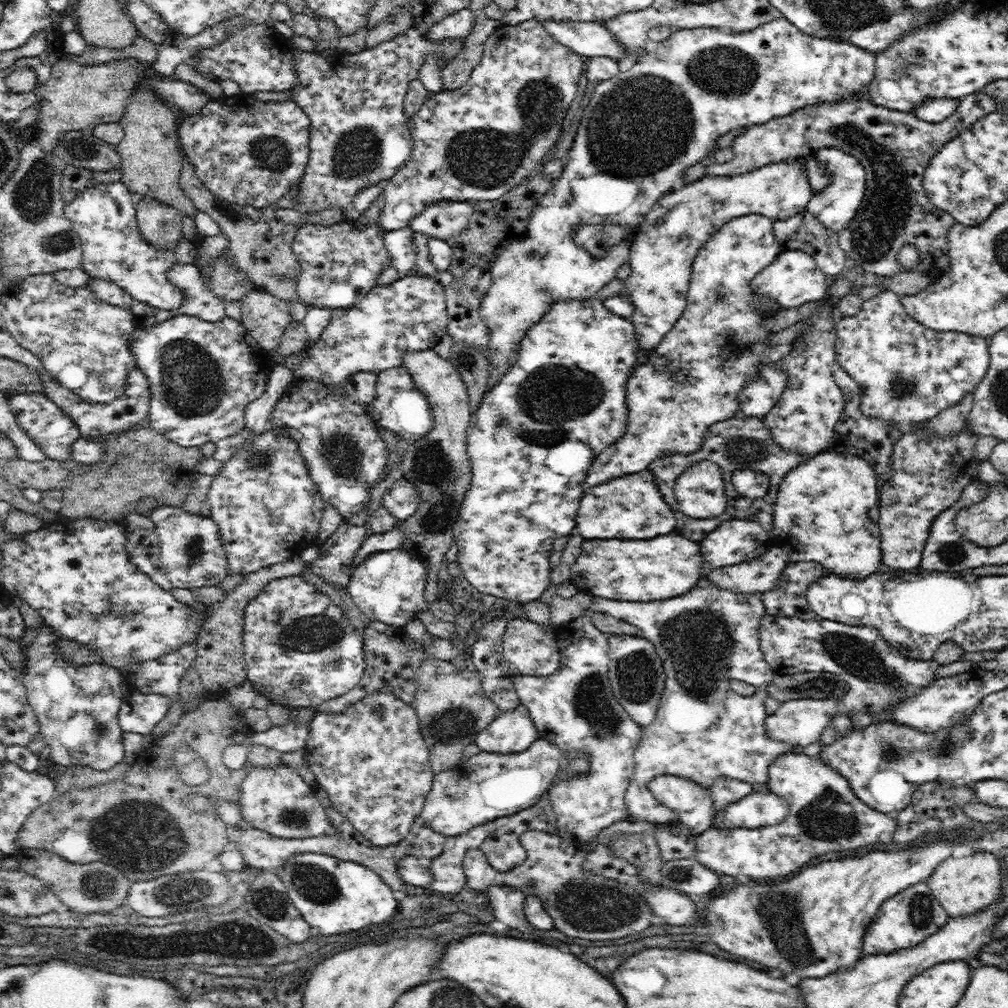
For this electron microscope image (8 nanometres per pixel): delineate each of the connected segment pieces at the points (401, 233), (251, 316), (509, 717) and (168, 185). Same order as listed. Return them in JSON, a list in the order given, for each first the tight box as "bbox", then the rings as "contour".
[{"bbox":[383,225,417,278],"contour":[[[410,225],[398,230],[384,231],[383,241],[389,254],[389,262],[401,278],[408,276],[417,266],[416,251]]]},{"bbox":[239,286,293,352],"contour":[[[258,286],[252,287],[239,301],[242,305],[242,326],[250,331],[262,349],[270,352],[278,349],[282,332],[293,320],[288,301]]]},{"bbox":[474,704,538,754],"contour":[[[522,704],[514,710],[500,712],[484,730],[474,734],[474,742],[481,750],[494,754],[522,752],[538,739],[534,721]]]},{"bbox":[117,87,199,217],"contour":[[[138,87],[126,100],[124,116],[118,120],[123,138],[117,145],[121,162],[121,181],[130,193],[140,193],[173,206],[186,216],[194,217],[199,211],[178,182],[182,170],[182,150],[176,114],[162,103],[153,90]]]}]

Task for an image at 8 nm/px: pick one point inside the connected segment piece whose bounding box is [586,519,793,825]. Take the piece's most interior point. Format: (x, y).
(703, 729)

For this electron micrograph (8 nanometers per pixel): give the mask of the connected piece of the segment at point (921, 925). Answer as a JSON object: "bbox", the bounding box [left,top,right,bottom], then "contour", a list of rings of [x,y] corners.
{"bbox":[863,881,949,955],"contour":[[[926,881],[909,886],[884,901],[870,922],[863,938],[863,955],[892,954],[897,950],[911,949],[930,934],[938,932],[949,920],[949,914],[932,894]]]}

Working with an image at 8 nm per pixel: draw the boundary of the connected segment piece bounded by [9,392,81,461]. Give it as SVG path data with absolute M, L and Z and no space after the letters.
M18 393L10 395L9 400L18 425L42 449L46 457L60 461L71 459L72 442L76 442L81 434L68 414L46 398L44 393Z

